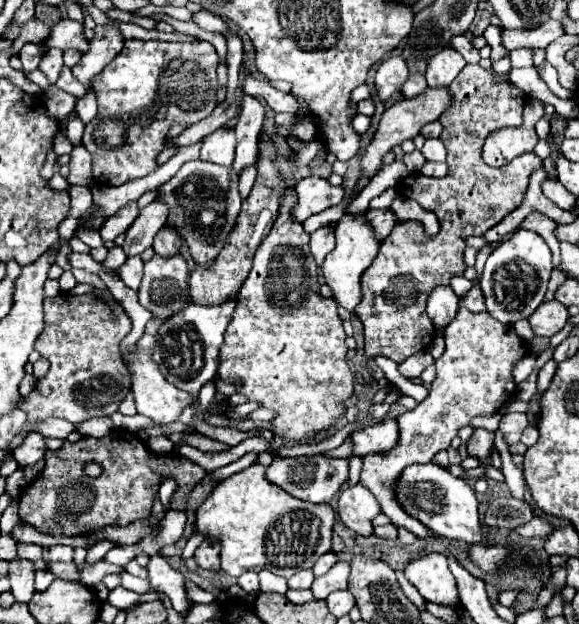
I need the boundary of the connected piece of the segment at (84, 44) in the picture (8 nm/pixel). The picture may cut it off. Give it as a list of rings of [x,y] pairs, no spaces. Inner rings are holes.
[[[64,18],[60,24],[56,24],[54,32],[48,38],[48,44],[54,46],[54,48],[60,48],[60,50],[66,50],[68,44],[72,44],[72,48],[76,48],[78,52],[84,54],[84,52],[88,52],[88,44],[90,42],[84,36],[82,22]]]

